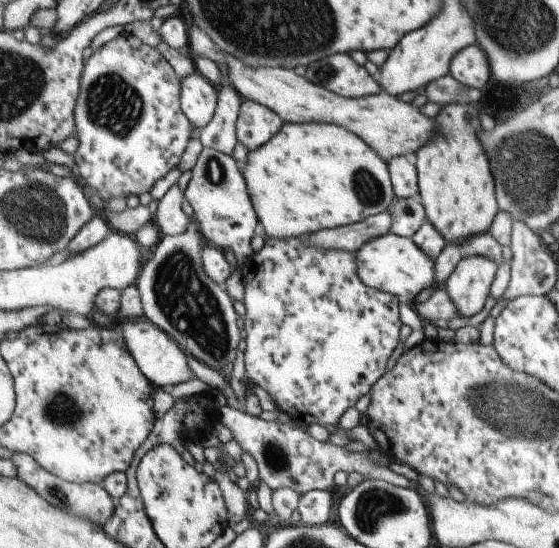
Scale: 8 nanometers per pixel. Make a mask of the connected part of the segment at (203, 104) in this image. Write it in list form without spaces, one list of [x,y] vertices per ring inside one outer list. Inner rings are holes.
[[[198,71],[184,77],[182,82],[180,101],[184,113],[195,127],[206,127],[218,105],[218,87]]]

